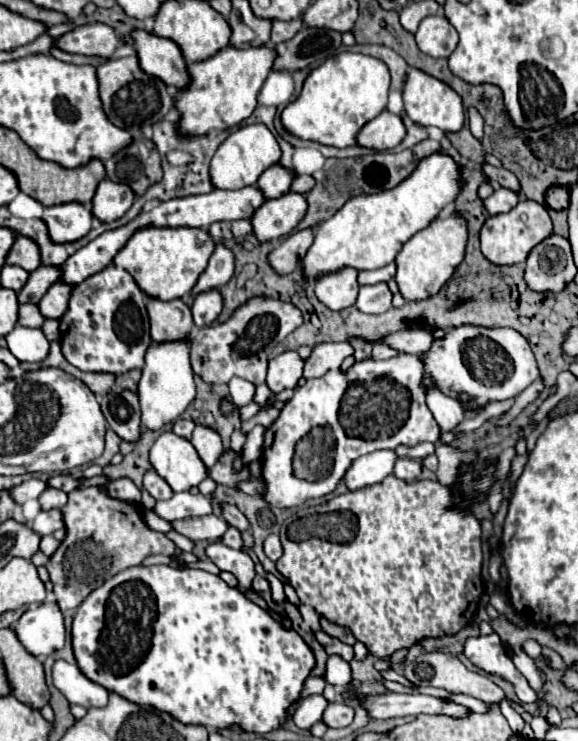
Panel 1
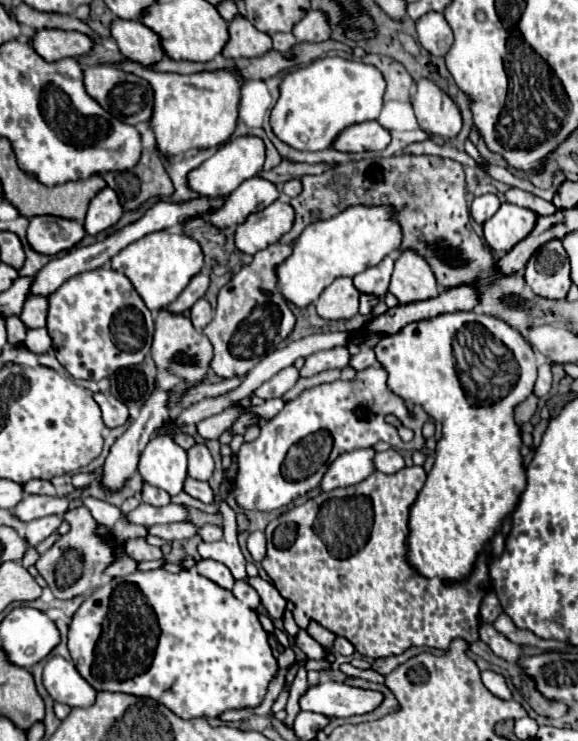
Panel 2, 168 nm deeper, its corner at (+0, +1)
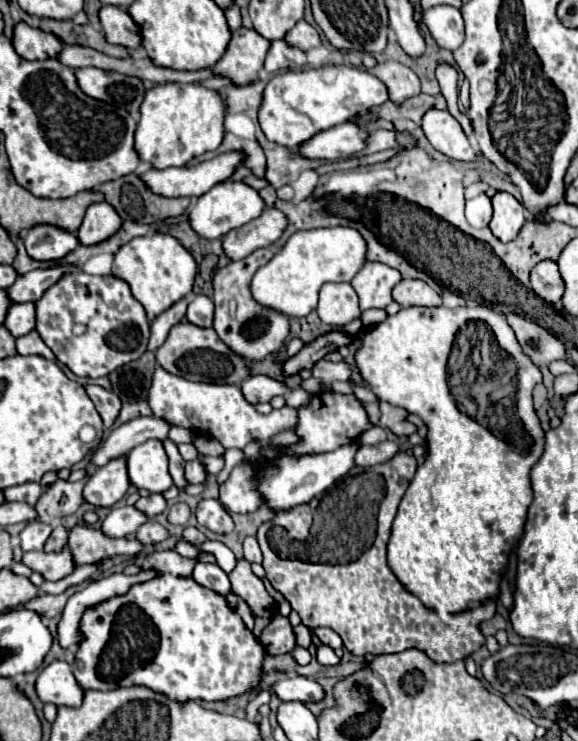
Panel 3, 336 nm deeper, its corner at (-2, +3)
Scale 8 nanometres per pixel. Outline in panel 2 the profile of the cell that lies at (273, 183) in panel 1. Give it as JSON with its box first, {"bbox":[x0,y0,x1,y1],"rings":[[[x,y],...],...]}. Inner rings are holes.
{"bbox":[205,176,279,230],"rings":[[[253,176],[253,178],[245,180],[239,188],[235,188],[225,198],[225,204],[221,208],[209,210],[205,214],[205,218],[211,226],[215,226],[219,230],[229,228],[229,226],[239,226],[247,220],[249,214],[265,210],[277,198],[279,198],[279,192],[271,182],[267,182],[259,176]]]}

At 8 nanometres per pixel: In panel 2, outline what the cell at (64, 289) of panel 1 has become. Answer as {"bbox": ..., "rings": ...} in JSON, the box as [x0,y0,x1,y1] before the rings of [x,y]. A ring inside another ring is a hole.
{"bbox":[19,296,47,328],"rings":[[[27,296],[23,310],[19,314],[25,328],[43,328],[47,312],[47,298],[43,296]]]}

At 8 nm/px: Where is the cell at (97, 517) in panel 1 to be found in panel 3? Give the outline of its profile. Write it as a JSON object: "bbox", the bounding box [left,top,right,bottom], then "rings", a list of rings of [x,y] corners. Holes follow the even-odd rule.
{"bbox":[23,546,77,582],"rings":[[[63,546],[59,552],[25,552],[23,564],[39,572],[45,580],[51,580],[51,582],[57,582],[69,576],[77,568],[69,546]]]}

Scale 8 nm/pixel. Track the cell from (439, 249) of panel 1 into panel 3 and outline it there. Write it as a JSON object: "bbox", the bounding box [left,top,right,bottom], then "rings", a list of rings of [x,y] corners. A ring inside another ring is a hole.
{"bbox":[393,278,441,308],"rings":[[[401,278],[401,282],[393,288],[393,300],[401,304],[401,308],[409,306],[441,306],[441,296],[417,278]]]}

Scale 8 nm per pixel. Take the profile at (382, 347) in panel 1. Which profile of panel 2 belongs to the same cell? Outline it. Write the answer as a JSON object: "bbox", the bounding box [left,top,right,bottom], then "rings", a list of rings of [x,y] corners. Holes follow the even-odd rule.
{"bbox":[349,348,379,372],"rings":[[[361,348],[361,352],[359,352],[359,354],[351,356],[349,366],[351,366],[351,368],[355,368],[355,370],[359,372],[359,370],[365,370],[365,368],[369,368],[369,366],[379,366],[379,364],[377,364],[377,360],[375,360],[375,356],[373,356],[373,350],[371,350],[371,348]]]}

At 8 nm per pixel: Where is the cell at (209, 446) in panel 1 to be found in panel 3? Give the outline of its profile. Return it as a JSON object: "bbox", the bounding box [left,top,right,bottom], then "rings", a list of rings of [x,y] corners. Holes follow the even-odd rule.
{"bbox":[185,460,205,484],"rings":[[[191,460],[187,462],[185,466],[185,478],[191,482],[191,484],[199,484],[205,480],[205,466],[201,464],[201,460]]]}

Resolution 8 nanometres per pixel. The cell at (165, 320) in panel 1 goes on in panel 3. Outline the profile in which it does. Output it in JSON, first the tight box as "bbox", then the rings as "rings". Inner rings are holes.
{"bbox":[155,320,249,384],"rings":[[[181,320],[169,330],[167,340],[155,352],[157,364],[169,374],[181,376],[191,382],[213,382],[213,384],[239,384],[249,376],[247,362],[235,356],[215,334],[213,328],[199,328],[187,320]]]}

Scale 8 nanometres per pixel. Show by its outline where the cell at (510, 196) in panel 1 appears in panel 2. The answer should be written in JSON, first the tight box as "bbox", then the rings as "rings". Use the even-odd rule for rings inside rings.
{"bbox":[471,194,501,224],"rings":[[[483,194],[483,196],[479,196],[479,198],[473,200],[473,204],[471,204],[471,216],[473,216],[473,220],[477,224],[483,224],[485,220],[489,220],[497,212],[499,206],[501,206],[501,202],[497,200],[495,194]]]}

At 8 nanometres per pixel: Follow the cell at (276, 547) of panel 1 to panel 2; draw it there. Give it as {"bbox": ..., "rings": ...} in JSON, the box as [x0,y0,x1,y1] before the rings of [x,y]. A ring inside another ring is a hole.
{"bbox":[247,532,267,562],"rings":[[[251,532],[247,538],[247,550],[255,562],[261,562],[265,558],[265,552],[267,552],[265,534],[263,532]]]}

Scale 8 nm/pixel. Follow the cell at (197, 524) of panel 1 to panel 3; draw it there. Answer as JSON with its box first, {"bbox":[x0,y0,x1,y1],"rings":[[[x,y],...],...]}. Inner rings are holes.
{"bbox":[137,522,169,548],"rings":[[[147,522],[137,530],[137,540],[141,540],[147,548],[155,546],[157,542],[163,542],[169,538],[169,532],[159,522]]]}

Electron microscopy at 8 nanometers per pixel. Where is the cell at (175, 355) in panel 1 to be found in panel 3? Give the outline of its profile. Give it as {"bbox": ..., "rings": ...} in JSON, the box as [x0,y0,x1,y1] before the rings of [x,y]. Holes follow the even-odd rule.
{"bbox":[83,456,129,506],"rings":[[[117,456],[89,478],[83,498],[95,506],[113,506],[125,498],[129,486],[127,456]]]}

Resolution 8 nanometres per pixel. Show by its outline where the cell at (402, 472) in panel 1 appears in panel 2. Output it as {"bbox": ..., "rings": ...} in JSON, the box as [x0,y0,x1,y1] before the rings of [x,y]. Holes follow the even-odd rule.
{"bbox":[373,448,405,474],"rings":[[[393,448],[385,450],[385,452],[375,452],[373,456],[373,466],[379,470],[379,472],[385,472],[385,474],[393,474],[393,472],[399,472],[401,468],[405,468],[405,462],[401,458],[401,454]]]}

